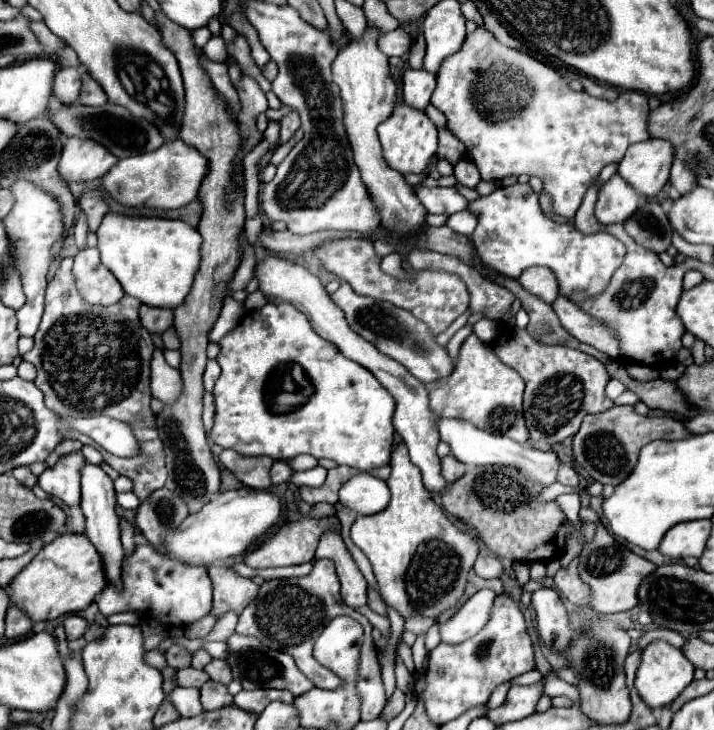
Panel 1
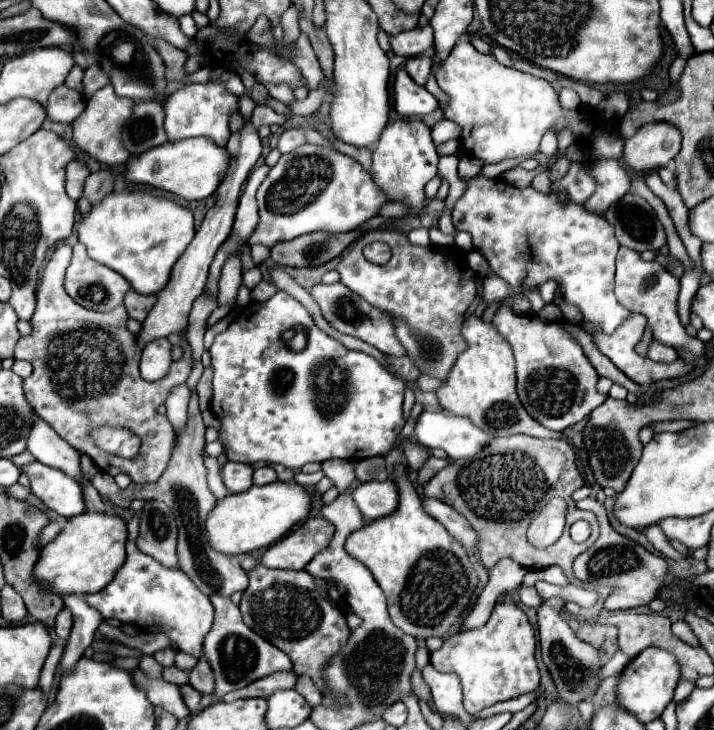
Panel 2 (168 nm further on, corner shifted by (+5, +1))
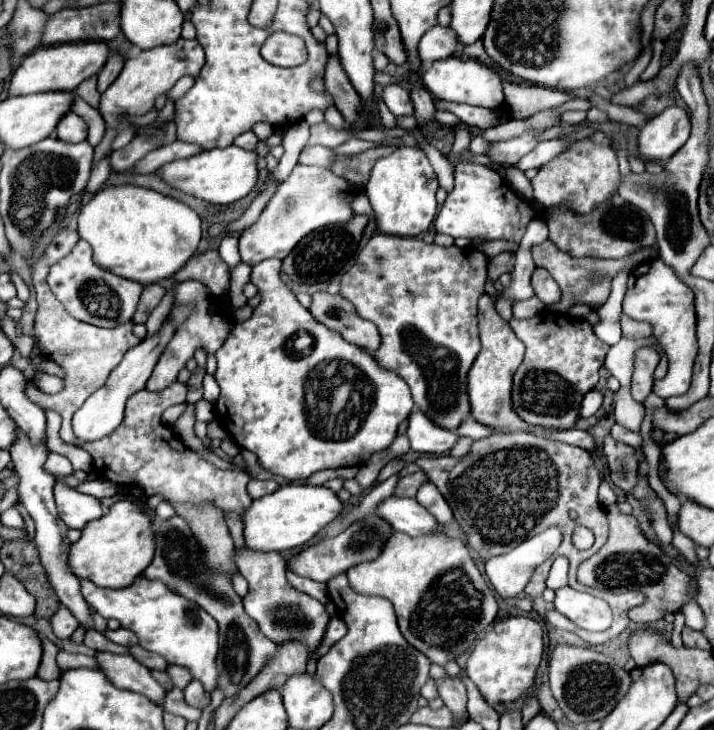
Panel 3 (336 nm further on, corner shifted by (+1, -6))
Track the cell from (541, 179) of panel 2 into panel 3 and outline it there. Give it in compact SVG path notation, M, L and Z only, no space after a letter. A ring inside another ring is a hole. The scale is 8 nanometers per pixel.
M588 139L574 143L566 153L558 155L556 159L552 159L550 163L542 165L538 169L538 175L532 179L532 187L534 187L534 199L544 205L544 207L554 207L556 203L570 203L572 209L580 215L586 215L590 211L594 211L594 207L598 207L598 203L606 203L606 199L610 199L610 195L614 195L620 187L620 169L618 169L618 159L616 159L616 151L608 145L608 143L592 143Z

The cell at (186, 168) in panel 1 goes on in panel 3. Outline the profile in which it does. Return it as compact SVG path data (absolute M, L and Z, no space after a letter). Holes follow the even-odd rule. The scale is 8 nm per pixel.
M230 145L226 149L202 151L198 155L192 155L190 159L178 159L162 167L162 171L156 171L156 175L172 189L178 189L186 195L198 197L208 203L218 203L218 205L228 205L246 197L254 189L258 179L256 155L236 145Z

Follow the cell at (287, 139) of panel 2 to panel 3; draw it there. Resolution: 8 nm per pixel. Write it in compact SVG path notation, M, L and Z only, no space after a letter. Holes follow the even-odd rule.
M312 145L312 147L304 147L302 155L298 159L298 163L302 165L318 165L318 167L330 167L330 159L334 157L332 149L322 147L322 145Z

